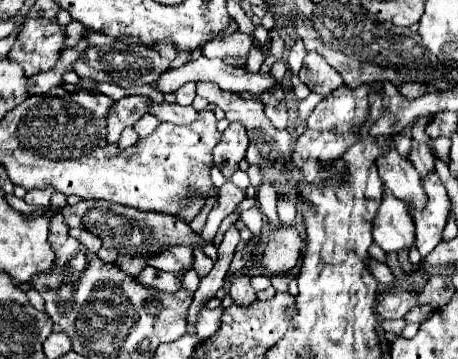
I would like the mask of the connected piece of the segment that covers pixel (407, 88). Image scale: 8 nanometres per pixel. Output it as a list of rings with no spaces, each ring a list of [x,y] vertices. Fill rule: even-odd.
[[[410,82],[410,84],[402,84],[402,86],[398,86],[400,88],[400,94],[404,96],[404,98],[418,98],[418,96],[422,96],[422,94],[426,94],[426,90],[428,90],[428,86],[426,84],[416,84],[416,82]]]

